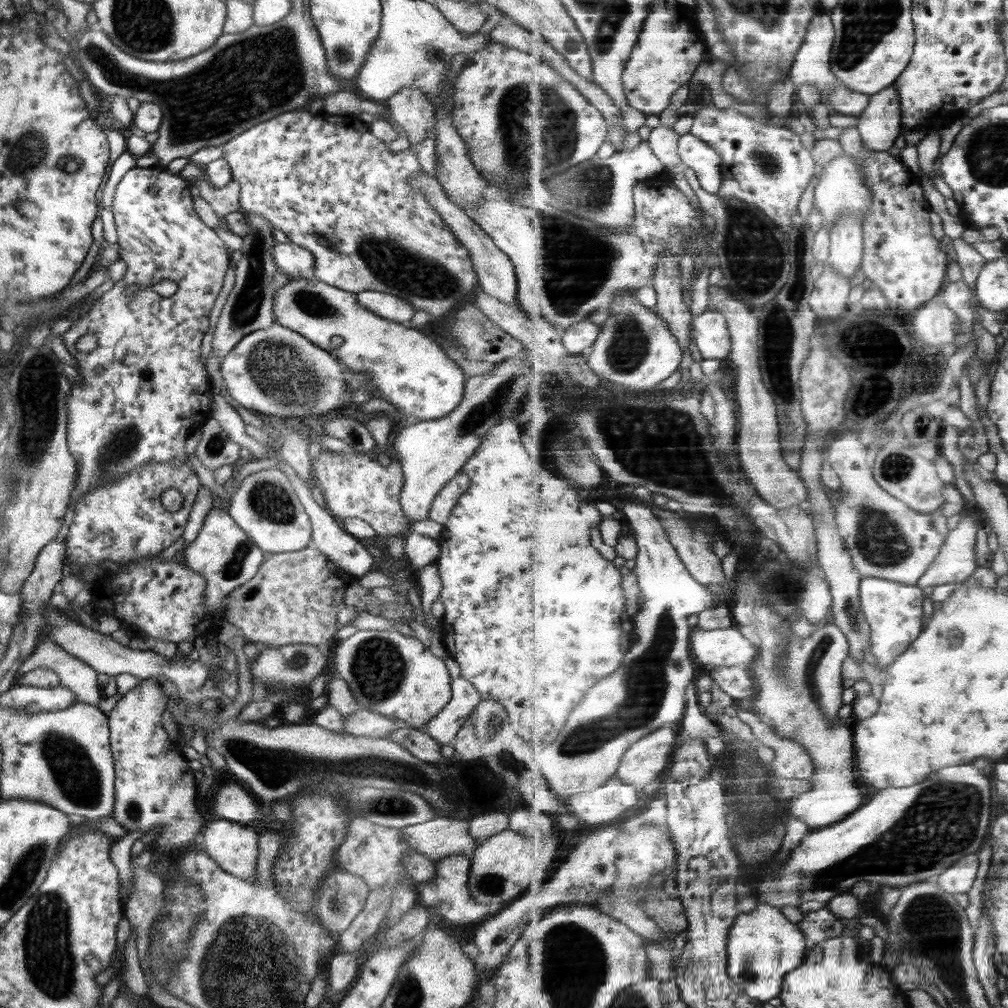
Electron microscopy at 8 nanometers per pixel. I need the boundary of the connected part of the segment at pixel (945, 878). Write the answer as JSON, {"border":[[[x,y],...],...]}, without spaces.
{"border":[[[978,853],[966,856],[938,877],[940,886],[953,895],[967,893],[974,888],[980,874]]]}

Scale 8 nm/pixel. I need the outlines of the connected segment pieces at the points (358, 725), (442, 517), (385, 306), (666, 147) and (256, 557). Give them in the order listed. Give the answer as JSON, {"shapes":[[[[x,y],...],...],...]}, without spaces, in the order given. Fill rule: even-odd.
{"shapes":[[[[359,708],[344,720],[344,731],[354,736],[388,737],[392,730],[406,726],[404,721],[384,716],[374,711]]],[[[463,472],[450,479],[433,499],[428,518],[435,520],[438,524],[446,524],[460,495],[468,490],[469,484],[470,477]]],[[[362,291],[355,294],[366,310],[392,322],[407,326],[415,313],[415,307],[400,297],[384,292]]],[[[661,125],[651,132],[651,138],[648,141],[654,153],[660,156],[666,169],[678,168],[685,164],[680,155],[680,142],[682,136],[674,130],[673,127]]],[[[213,507],[206,515],[196,539],[185,546],[180,558],[188,569],[201,575],[205,581],[204,606],[217,621],[221,621],[225,599],[258,573],[264,563],[264,551],[248,538],[226,509]]]]}

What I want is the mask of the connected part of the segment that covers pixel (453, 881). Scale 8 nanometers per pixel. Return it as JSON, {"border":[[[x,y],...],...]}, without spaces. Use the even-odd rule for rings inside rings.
{"border":[[[452,854],[435,862],[436,874],[430,882],[415,884],[418,902],[423,907],[439,908],[440,915],[453,923],[475,923],[489,918],[495,908],[487,904],[478,903],[470,889],[468,889],[468,872],[470,872],[470,855]]]}

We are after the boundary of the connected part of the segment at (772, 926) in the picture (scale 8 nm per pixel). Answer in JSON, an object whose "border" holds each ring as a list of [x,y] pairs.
{"border":[[[759,903],[753,911],[742,912],[732,927],[728,942],[728,973],[748,996],[765,1003],[780,997],[787,976],[805,963],[809,953],[806,933],[800,925],[788,920],[782,908]]]}

